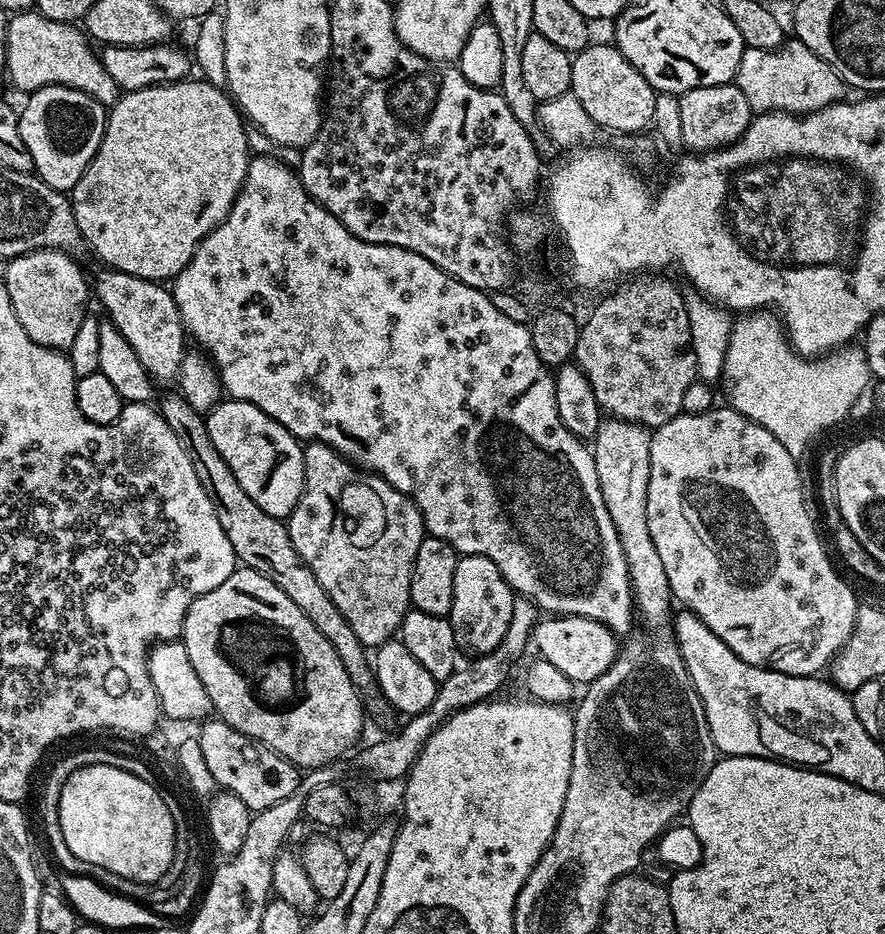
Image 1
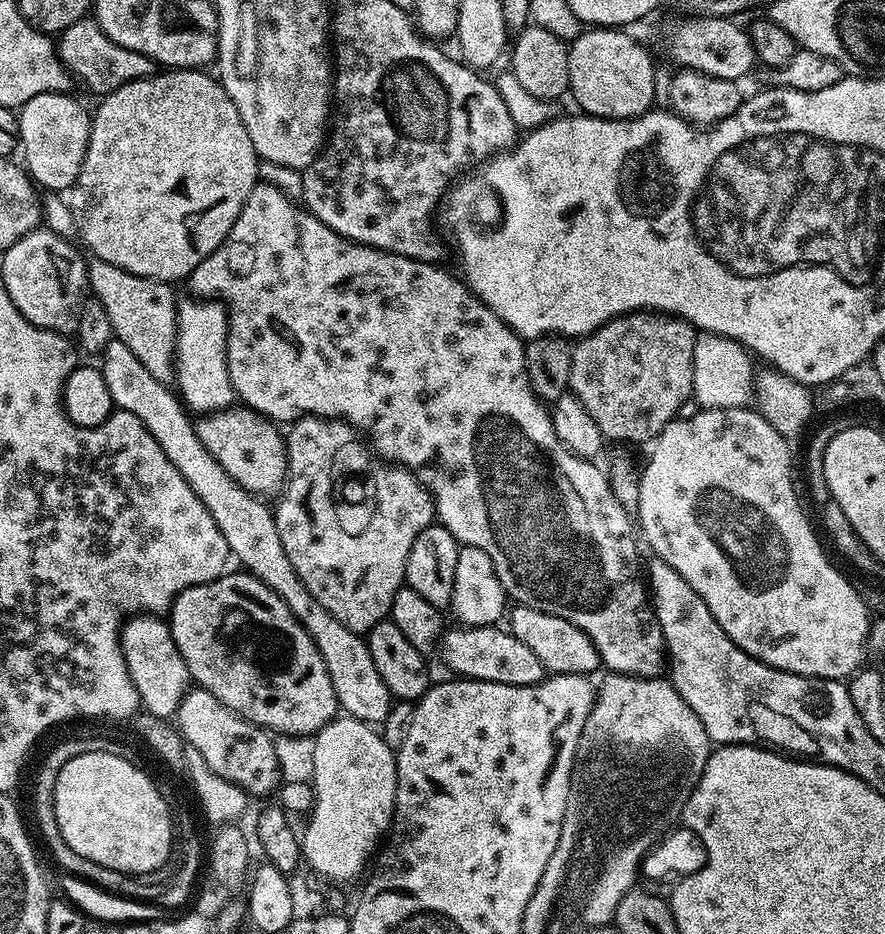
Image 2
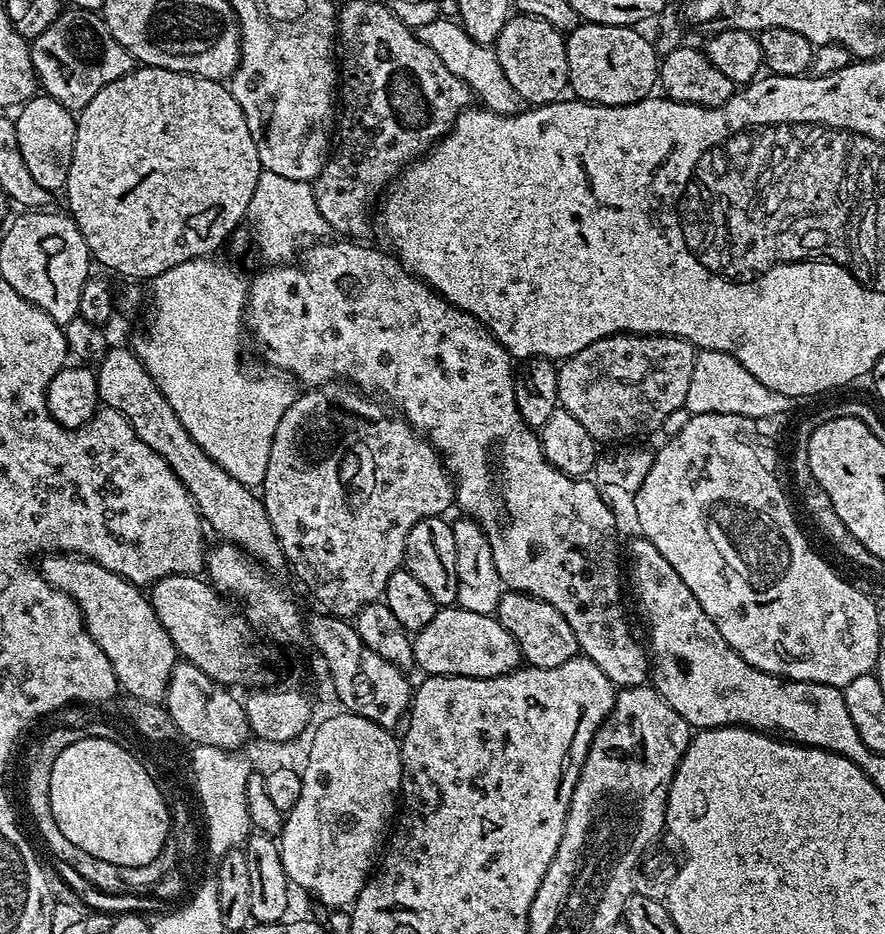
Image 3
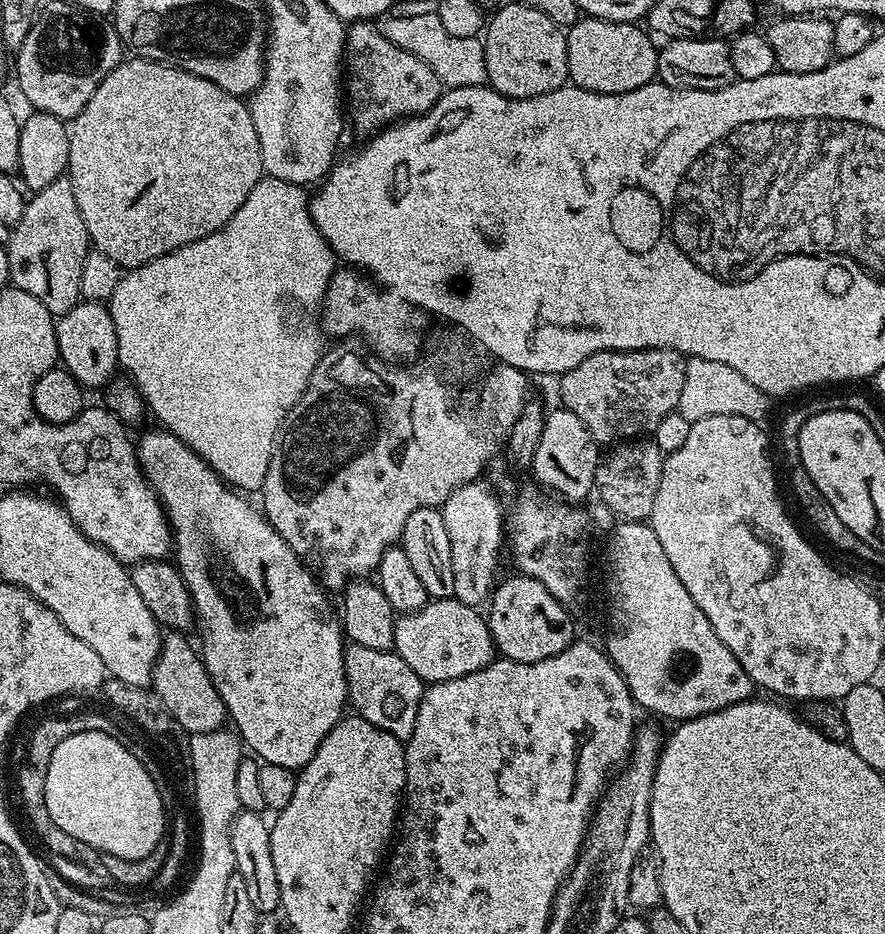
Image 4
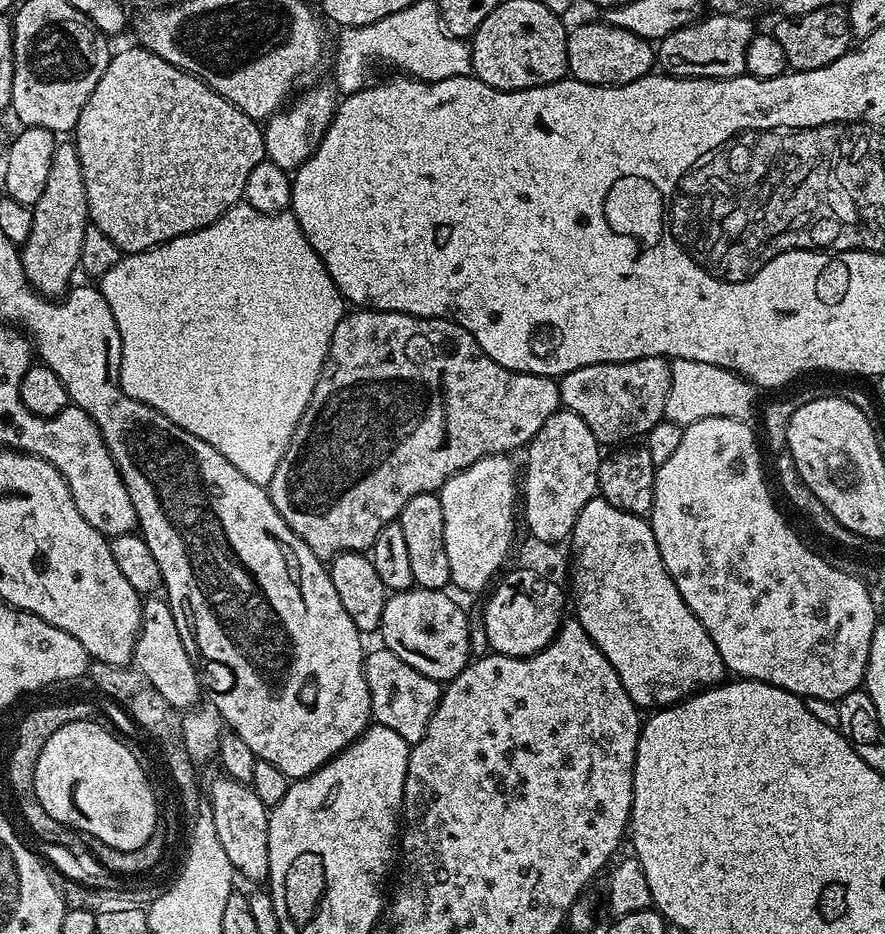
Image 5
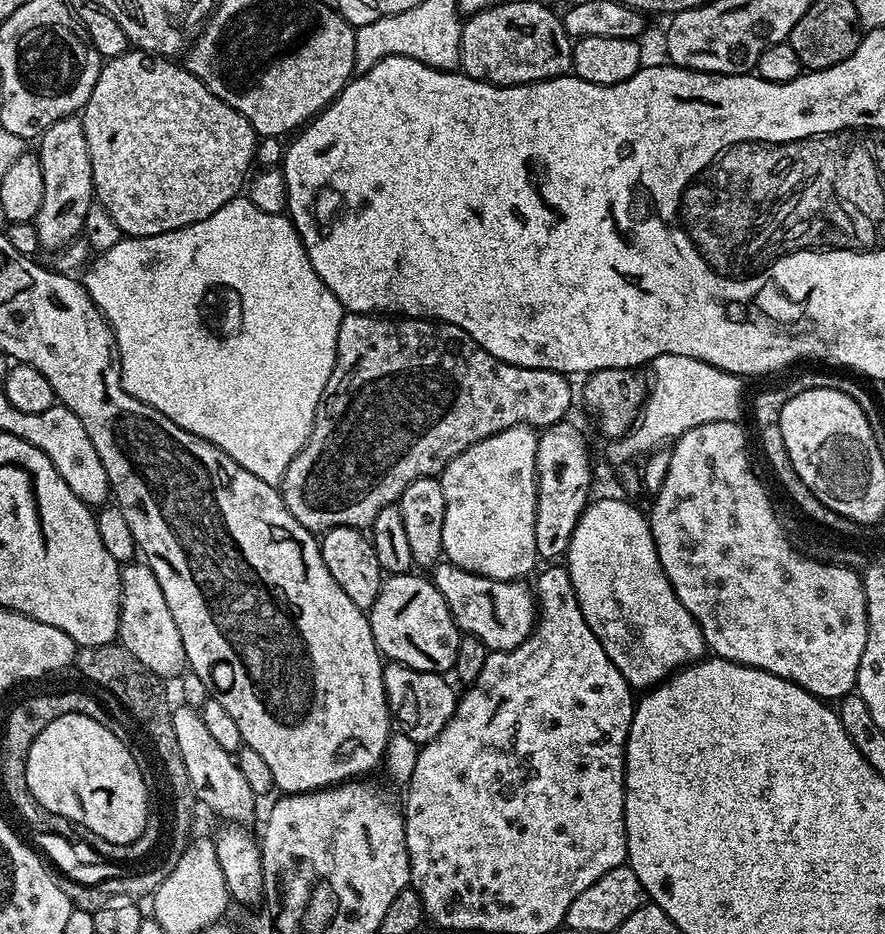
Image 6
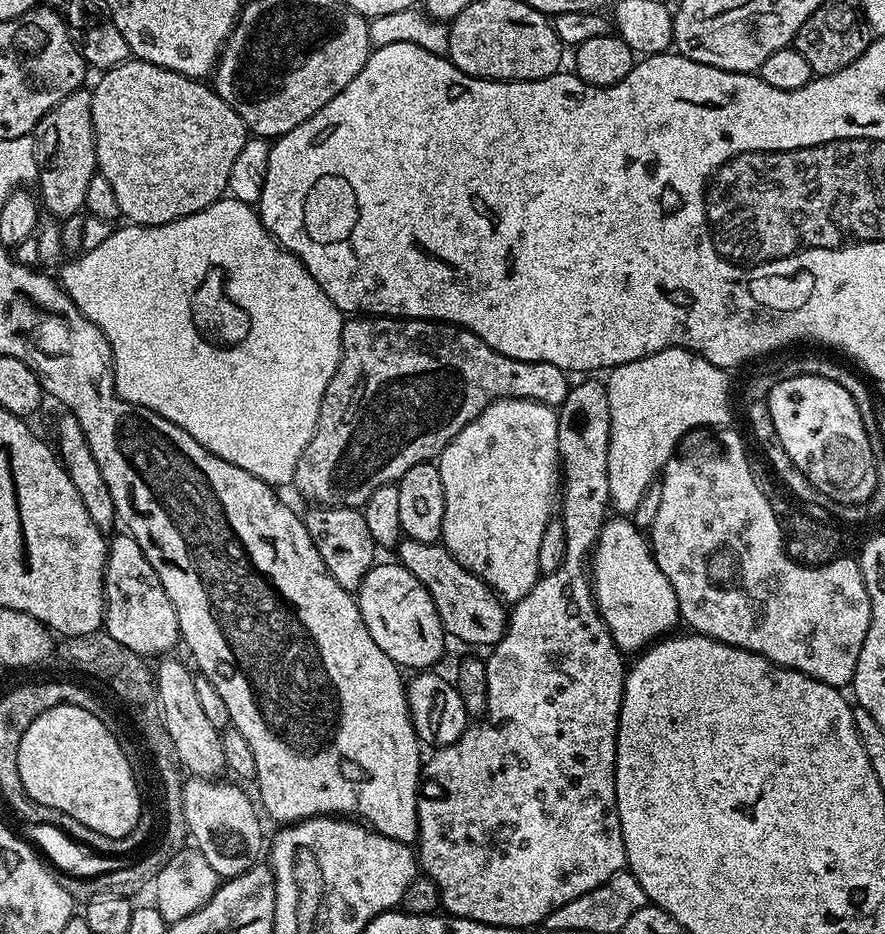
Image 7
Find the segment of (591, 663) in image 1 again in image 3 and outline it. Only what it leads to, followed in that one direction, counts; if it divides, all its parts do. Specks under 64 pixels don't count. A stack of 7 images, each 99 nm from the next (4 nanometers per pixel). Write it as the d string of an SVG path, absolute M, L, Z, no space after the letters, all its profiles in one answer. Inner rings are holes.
M505 591L500 598L500 604L494 613L497 620L518 642L520 655L531 667L549 668L550 666L562 666L570 658L578 654L574 630L570 630L570 622L550 606L550 602L542 602L538 598L528 596L525 592Z

